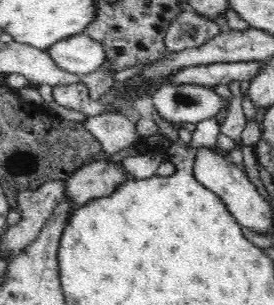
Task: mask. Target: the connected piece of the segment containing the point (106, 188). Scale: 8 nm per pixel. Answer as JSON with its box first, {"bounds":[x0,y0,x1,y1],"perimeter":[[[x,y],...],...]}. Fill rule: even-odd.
{"bounds":[65,159,129,214],"perimeter":[[[104,159],[91,160],[83,166],[79,166],[74,174],[66,181],[65,195],[69,195],[72,199],[73,207],[70,214],[73,213],[75,207],[82,205],[85,201],[89,201],[93,197],[109,196],[129,175],[125,173],[123,165],[117,163],[111,164],[111,161]]]}

